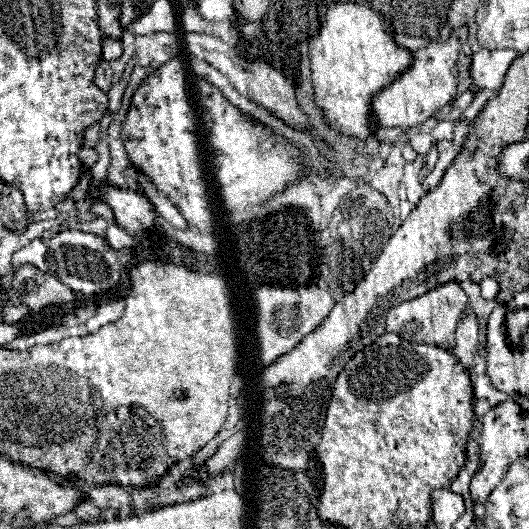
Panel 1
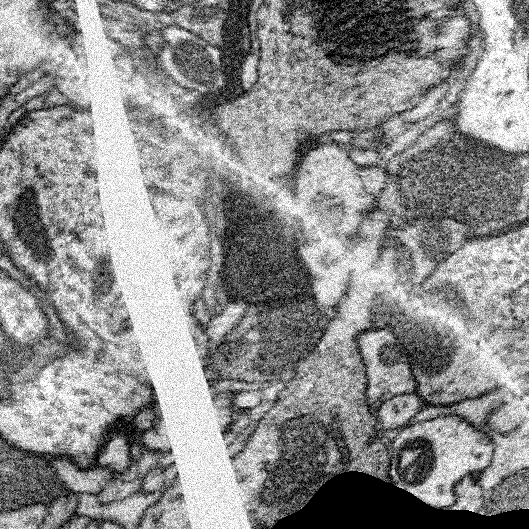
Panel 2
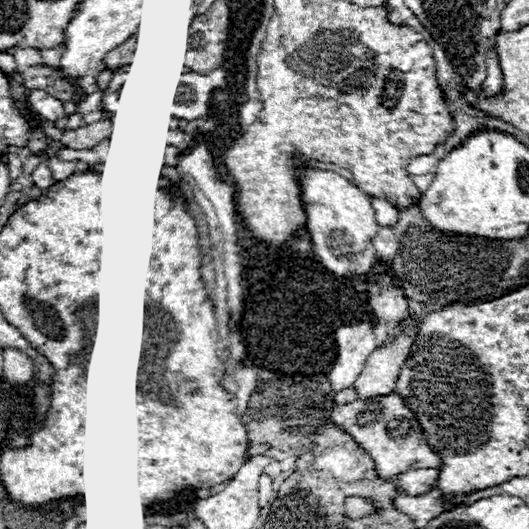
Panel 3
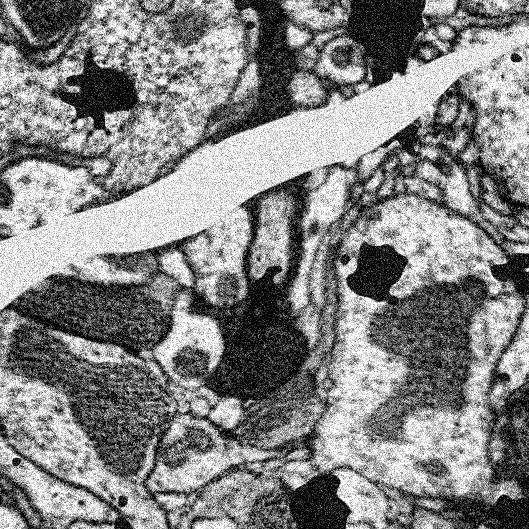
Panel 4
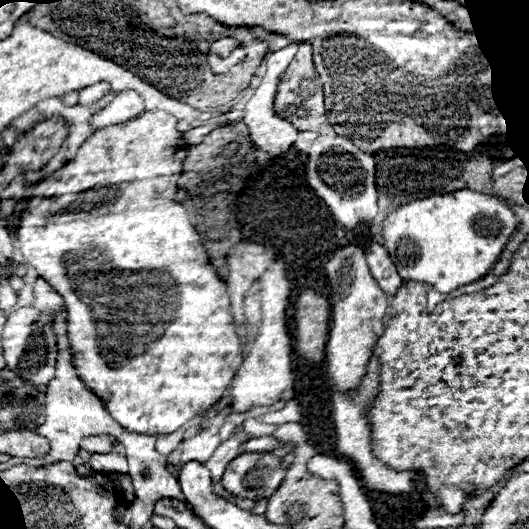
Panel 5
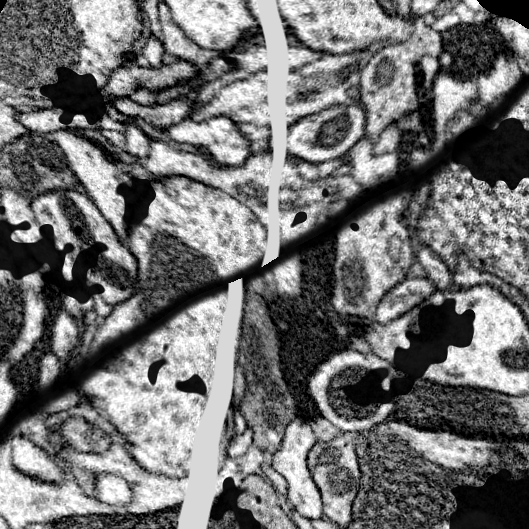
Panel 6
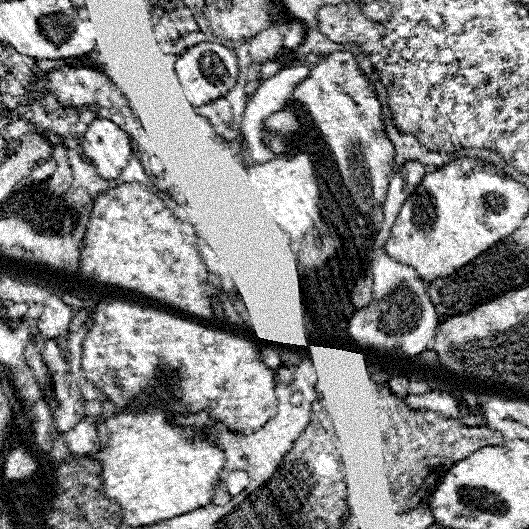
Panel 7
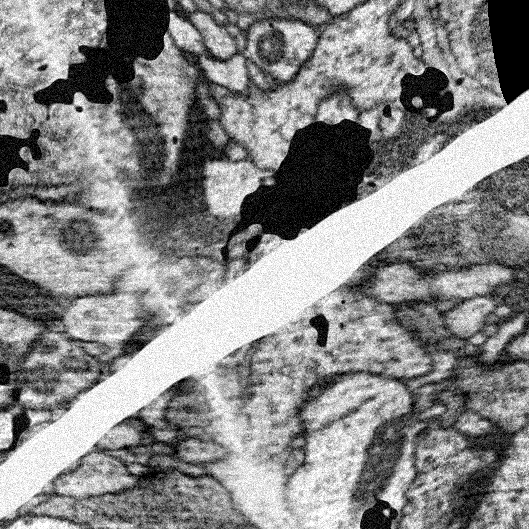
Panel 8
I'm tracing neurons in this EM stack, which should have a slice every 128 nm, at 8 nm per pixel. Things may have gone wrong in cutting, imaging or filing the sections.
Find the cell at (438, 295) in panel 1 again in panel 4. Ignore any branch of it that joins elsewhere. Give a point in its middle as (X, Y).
(193, 455)

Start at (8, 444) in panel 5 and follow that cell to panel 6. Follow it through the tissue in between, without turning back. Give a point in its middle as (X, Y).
(52, 119)

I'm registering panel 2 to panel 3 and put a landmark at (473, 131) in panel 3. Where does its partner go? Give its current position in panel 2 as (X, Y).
(504, 60)

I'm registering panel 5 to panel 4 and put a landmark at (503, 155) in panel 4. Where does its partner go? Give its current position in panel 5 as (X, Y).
(112, 503)

